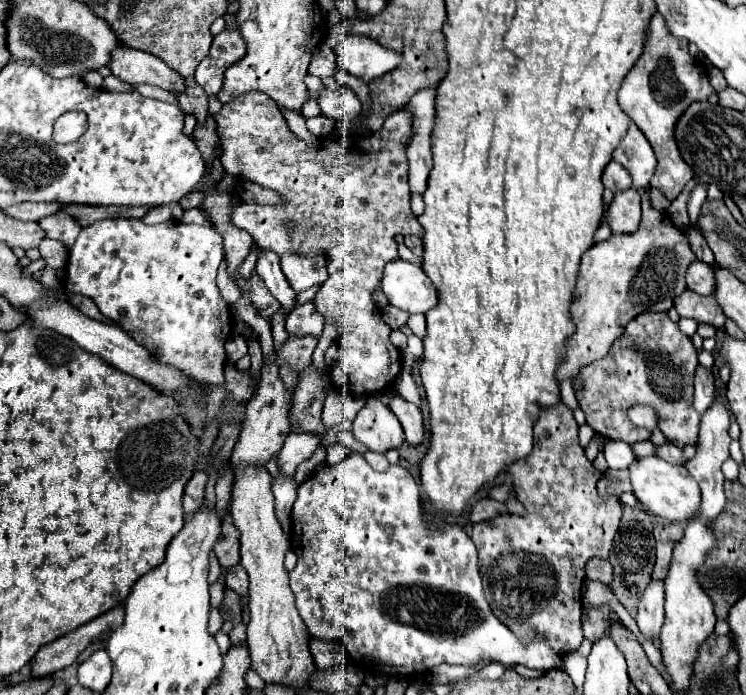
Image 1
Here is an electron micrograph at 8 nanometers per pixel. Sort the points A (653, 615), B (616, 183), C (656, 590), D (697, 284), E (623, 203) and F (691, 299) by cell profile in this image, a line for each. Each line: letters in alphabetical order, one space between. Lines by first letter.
A C
B
D
E
F

